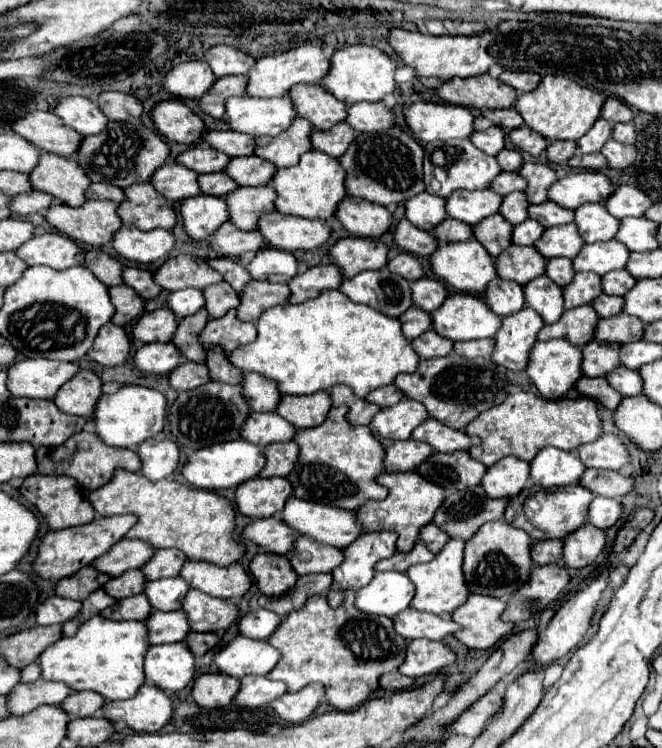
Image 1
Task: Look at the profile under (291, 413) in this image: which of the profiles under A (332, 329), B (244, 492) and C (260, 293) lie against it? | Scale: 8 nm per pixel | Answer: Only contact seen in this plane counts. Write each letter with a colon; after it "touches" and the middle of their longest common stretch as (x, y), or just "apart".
A: touches (304, 394)
B: apart
C: apart

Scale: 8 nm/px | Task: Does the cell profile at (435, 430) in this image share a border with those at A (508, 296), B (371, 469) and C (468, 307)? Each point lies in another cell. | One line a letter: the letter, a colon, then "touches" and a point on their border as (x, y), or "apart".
A: apart
B: apart
C: apart

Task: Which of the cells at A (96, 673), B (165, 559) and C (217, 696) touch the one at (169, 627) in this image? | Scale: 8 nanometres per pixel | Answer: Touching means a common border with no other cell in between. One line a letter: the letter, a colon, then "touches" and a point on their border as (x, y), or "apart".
A: touches (146, 632)
B: apart
C: apart

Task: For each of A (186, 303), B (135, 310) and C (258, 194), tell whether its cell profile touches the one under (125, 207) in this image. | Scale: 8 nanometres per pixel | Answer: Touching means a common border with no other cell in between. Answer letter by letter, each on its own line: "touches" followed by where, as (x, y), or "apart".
A: apart
B: apart
C: apart

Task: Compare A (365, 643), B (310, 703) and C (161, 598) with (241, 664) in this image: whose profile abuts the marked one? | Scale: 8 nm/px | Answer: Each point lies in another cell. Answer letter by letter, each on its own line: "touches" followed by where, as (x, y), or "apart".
A: touches (278, 652)
B: apart
C: apart

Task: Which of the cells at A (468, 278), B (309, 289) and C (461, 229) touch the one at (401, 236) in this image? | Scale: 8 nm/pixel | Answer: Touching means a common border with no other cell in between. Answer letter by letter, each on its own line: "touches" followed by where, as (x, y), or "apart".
A: touches (433, 251)
B: apart
C: touches (434, 237)

